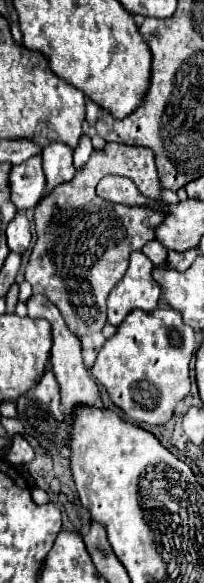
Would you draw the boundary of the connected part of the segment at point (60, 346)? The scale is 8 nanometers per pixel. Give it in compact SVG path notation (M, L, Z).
M31 295L27 301L27 309L29 309L29 317L37 319L43 317L51 323L51 335L53 335L53 347L51 347L51 365L55 371L55 377L59 381L61 387L61 409L65 411L65 417L71 417L71 409L75 405L93 405L99 397L97 391L97 383L93 381L93 377L89 377L89 371L83 365L83 357L81 357L81 341L77 339L77 335L69 333L69 327L65 325L59 309L45 297L45 295Z

